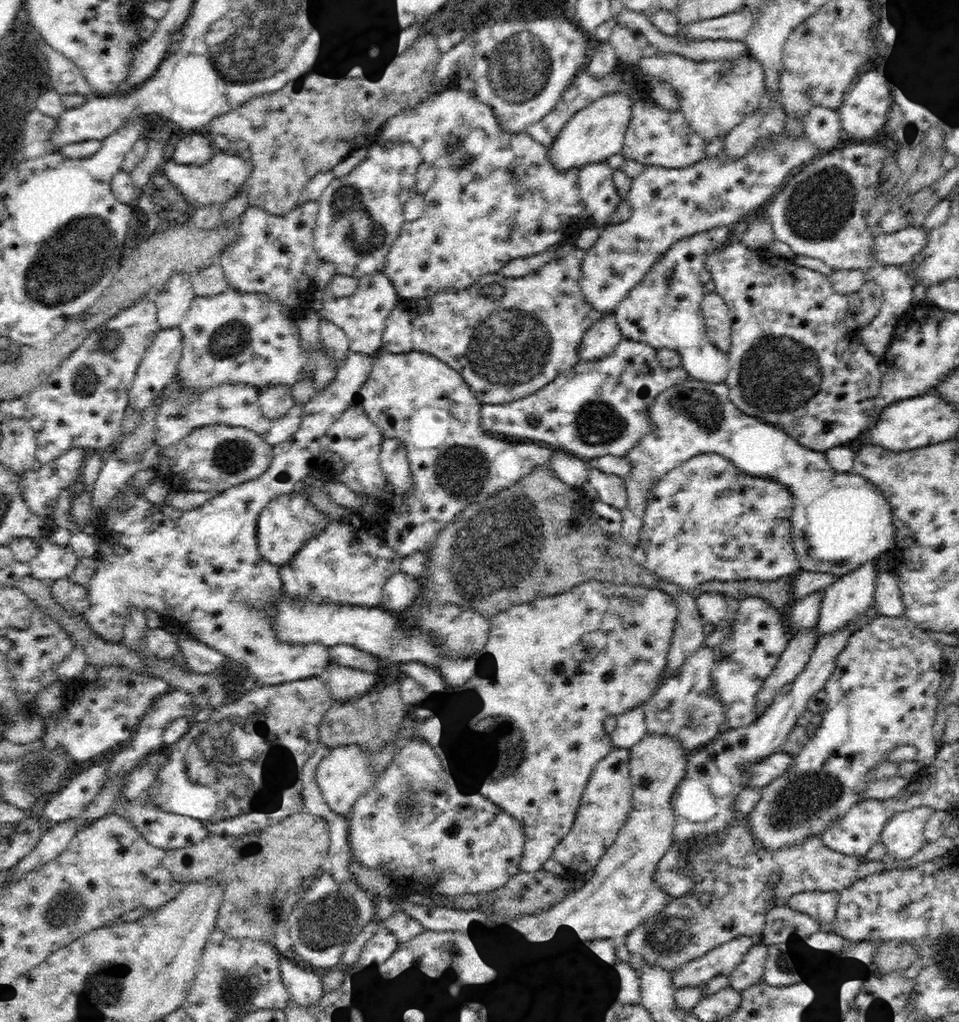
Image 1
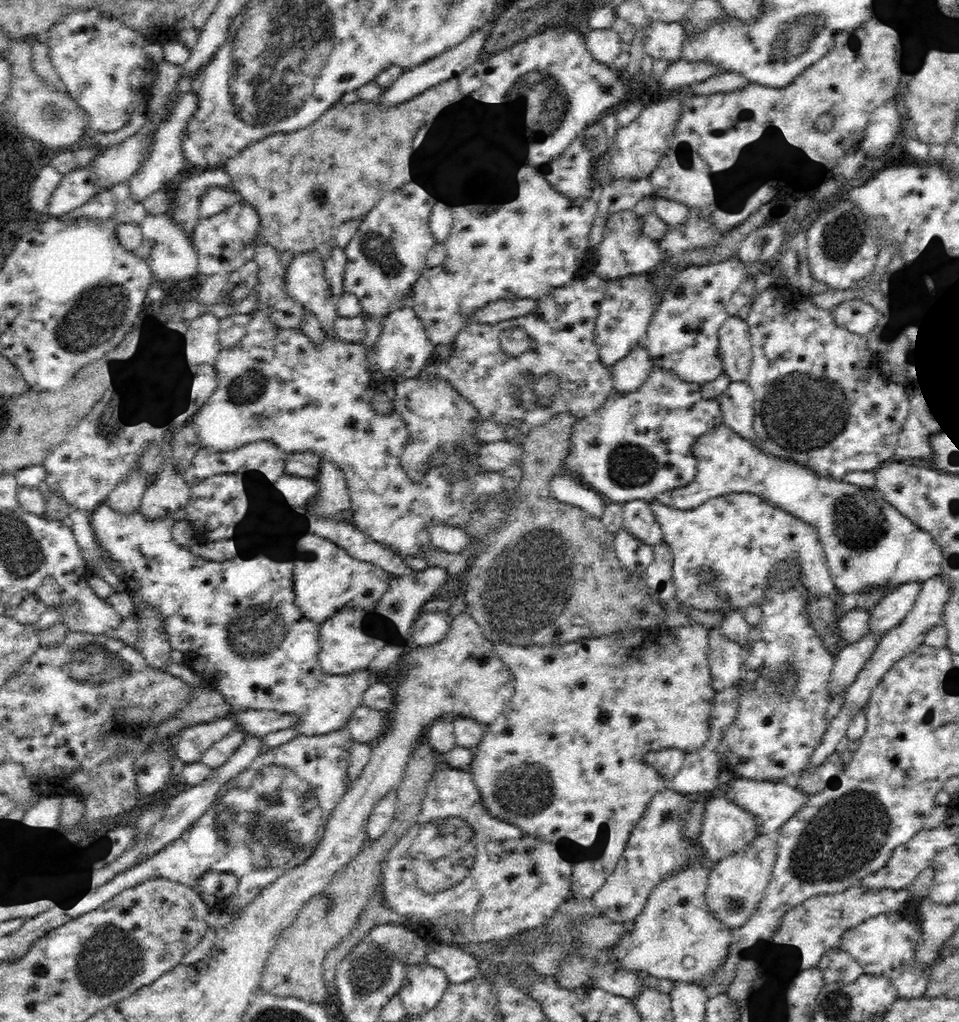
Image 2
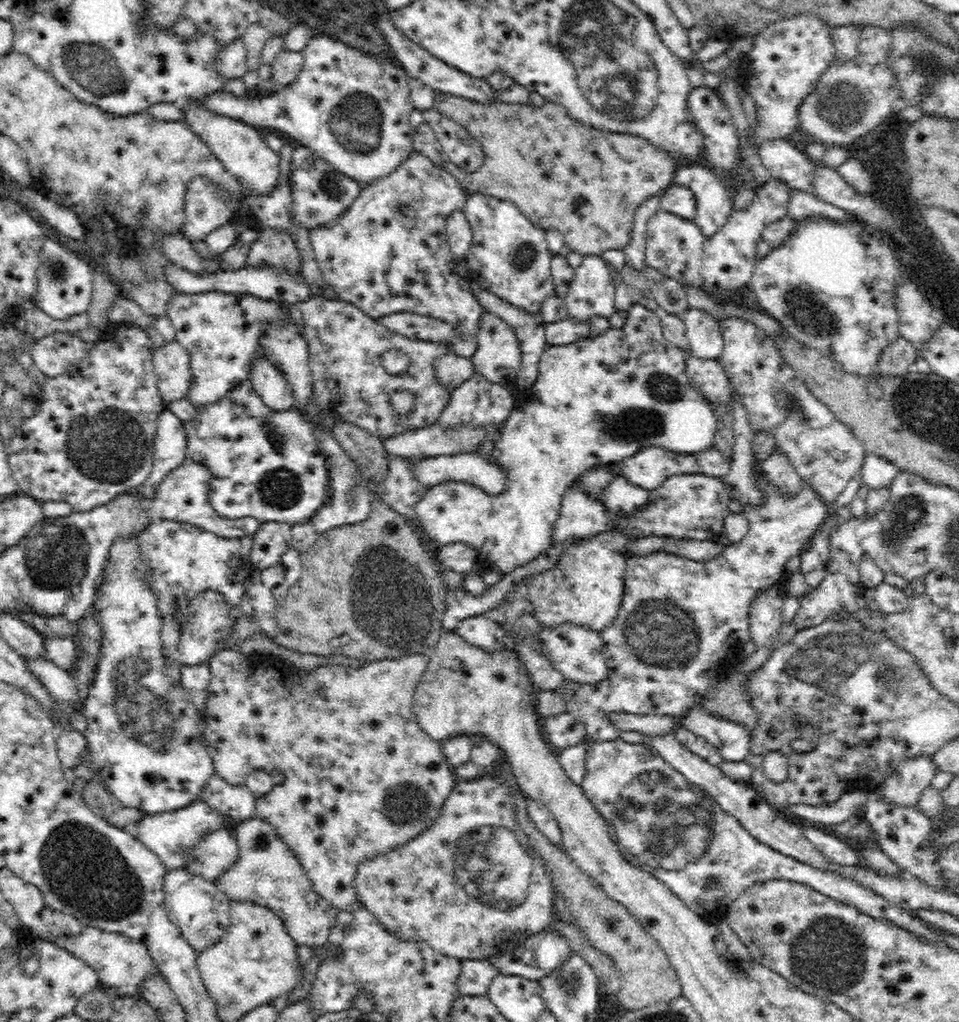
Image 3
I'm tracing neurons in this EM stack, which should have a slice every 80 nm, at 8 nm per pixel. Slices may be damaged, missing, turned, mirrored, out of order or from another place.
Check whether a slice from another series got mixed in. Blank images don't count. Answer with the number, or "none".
none

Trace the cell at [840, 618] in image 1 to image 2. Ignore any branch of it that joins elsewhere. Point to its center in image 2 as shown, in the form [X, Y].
[897, 603]

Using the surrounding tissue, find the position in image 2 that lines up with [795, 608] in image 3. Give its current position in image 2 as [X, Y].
[123, 612]

